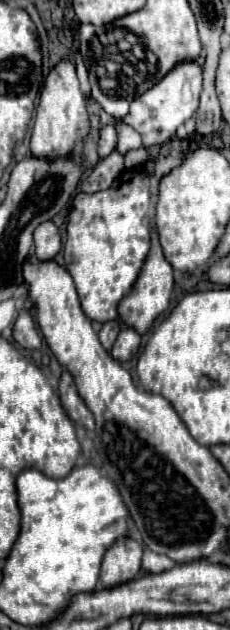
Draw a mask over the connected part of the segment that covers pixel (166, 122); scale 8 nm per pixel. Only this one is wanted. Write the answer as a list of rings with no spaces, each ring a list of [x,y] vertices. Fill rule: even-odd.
[[[197,58],[195,62],[179,62],[179,66],[175,66],[175,70],[171,70],[171,74],[167,74],[167,78],[159,80],[151,90],[147,90],[139,98],[135,98],[135,102],[131,102],[129,114],[125,118],[121,118],[119,122],[125,122],[131,128],[135,128],[143,138],[143,146],[141,146],[139,156],[129,154],[125,158],[127,170],[143,166],[147,160],[147,150],[151,146],[157,146],[157,144],[163,144],[165,140],[169,140],[175,134],[175,130],[195,114],[195,110],[199,106],[201,90],[203,90],[203,60]]]

